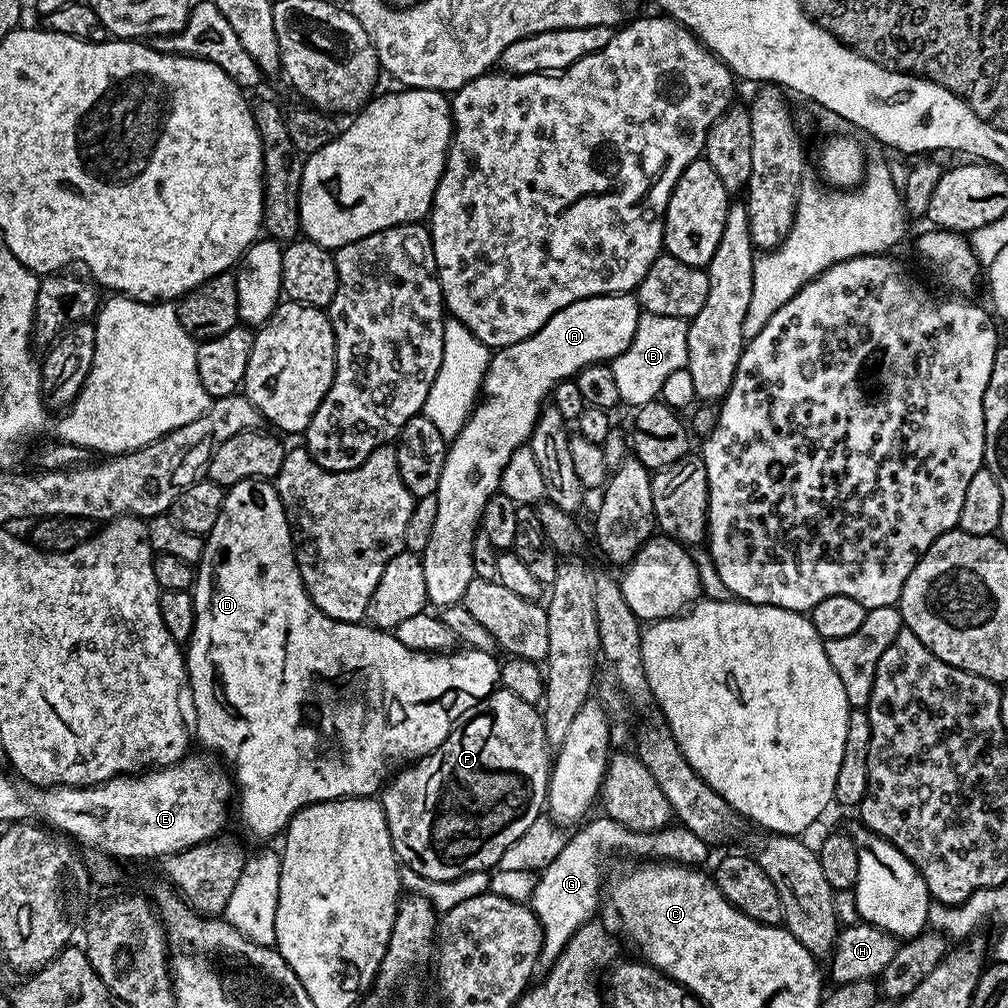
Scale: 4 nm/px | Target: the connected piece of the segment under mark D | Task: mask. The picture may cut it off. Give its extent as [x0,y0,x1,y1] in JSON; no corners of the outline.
[186,480,502,840]

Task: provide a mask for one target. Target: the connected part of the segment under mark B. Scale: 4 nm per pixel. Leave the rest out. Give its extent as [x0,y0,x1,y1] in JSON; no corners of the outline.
[610,312,688,406]

